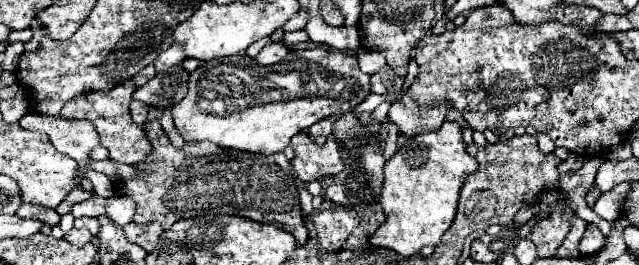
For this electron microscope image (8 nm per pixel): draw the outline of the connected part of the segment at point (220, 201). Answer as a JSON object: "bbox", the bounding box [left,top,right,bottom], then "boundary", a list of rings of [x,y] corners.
{"bbox":[114,120,308,246],"boundary":[[[152,120],[144,126],[148,140],[152,142],[152,158],[148,162],[136,164],[136,168],[142,172],[138,178],[126,180],[126,182],[114,182],[116,194],[126,194],[136,200],[136,222],[160,222],[164,230],[168,230],[176,220],[180,218],[196,218],[206,214],[232,214],[232,216],[244,216],[256,222],[274,222],[276,226],[288,230],[300,246],[308,242],[308,228],[304,226],[304,218],[300,214],[300,200],[298,200],[298,188],[296,184],[276,166],[274,158],[260,158],[258,154],[240,154],[240,150],[220,150],[220,146],[212,146],[210,142],[190,142],[182,150],[176,150],[166,132],[162,130],[158,120]]]}

